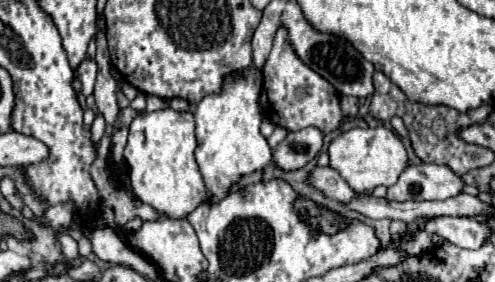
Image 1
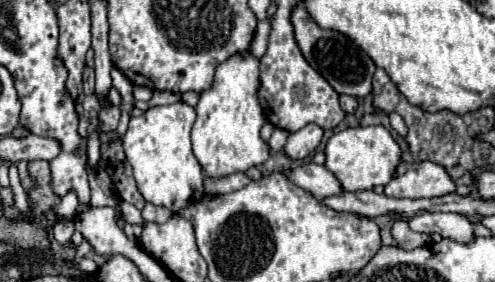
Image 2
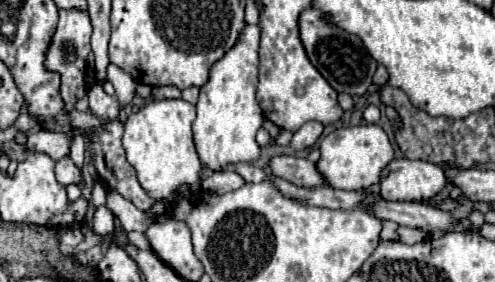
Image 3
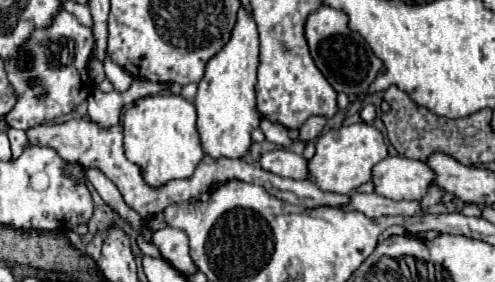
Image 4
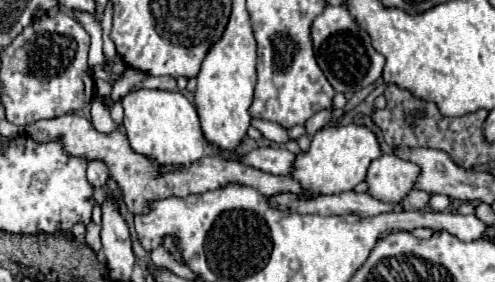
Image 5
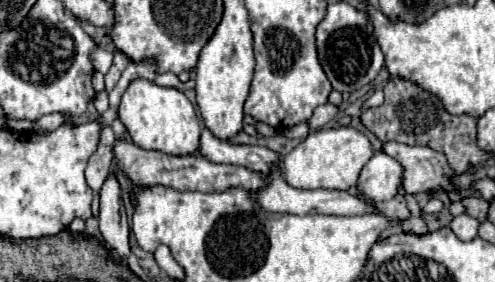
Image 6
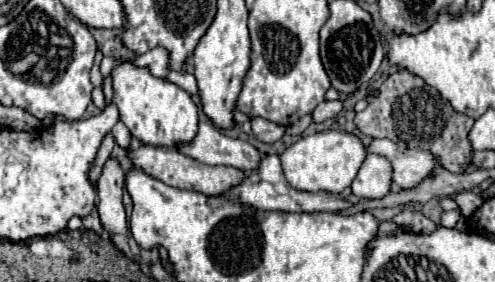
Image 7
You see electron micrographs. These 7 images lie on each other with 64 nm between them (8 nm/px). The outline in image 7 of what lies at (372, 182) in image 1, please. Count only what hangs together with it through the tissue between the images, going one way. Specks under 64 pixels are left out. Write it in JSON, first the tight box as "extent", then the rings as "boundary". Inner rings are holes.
{"extent":[280,130,368,194],"boundary":[[[326,130],[326,132],[316,132],[312,136],[300,138],[296,144],[286,148],[280,160],[282,160],[286,180],[292,188],[306,190],[306,192],[324,190],[324,192],[338,194],[352,184],[366,156],[368,156],[366,146],[358,136],[340,130]]]}

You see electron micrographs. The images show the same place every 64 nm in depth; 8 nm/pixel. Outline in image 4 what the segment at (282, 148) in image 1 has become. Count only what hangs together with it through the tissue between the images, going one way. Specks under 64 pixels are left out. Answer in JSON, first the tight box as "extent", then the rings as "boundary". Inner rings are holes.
{"extent":[298,116,326,144],"boundary":[[[312,116],[312,118],[308,118],[308,120],[304,122],[304,126],[300,128],[300,136],[298,136],[298,140],[304,142],[304,144],[316,140],[316,138],[320,136],[324,124],[326,124],[326,118],[322,118],[322,116]]]}

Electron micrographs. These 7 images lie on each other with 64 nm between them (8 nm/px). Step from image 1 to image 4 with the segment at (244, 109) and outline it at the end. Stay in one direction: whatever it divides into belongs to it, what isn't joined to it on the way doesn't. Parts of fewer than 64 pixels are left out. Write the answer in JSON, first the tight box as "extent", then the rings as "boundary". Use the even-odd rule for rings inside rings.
{"extent":[194,10,260,158],"boundary":[[[240,10],[232,40],[206,64],[204,80],[198,84],[194,106],[198,110],[198,134],[204,154],[212,158],[242,158],[250,152],[252,130],[260,126],[256,110],[256,70],[258,70],[258,28],[256,22]]]}

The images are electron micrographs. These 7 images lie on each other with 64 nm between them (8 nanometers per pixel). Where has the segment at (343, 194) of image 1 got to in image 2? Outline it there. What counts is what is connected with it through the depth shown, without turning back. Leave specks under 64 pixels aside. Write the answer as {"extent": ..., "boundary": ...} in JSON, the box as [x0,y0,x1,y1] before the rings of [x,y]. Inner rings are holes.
{"extent":[288,162,344,200],"boundary":[[[314,162],[288,172],[288,180],[292,180],[296,186],[304,188],[318,200],[328,196],[338,196],[344,192],[340,180],[326,166],[318,166]]]}

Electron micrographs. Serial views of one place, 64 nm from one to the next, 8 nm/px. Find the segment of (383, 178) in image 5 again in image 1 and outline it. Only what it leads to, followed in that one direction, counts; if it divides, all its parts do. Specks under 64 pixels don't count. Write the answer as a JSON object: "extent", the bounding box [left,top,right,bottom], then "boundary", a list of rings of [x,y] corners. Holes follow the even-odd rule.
{"extent":[388,164,466,202],"boundary":[[[438,164],[408,166],[400,180],[388,188],[388,200],[396,202],[422,202],[422,200],[448,200],[462,194],[466,182],[450,168]]]}

